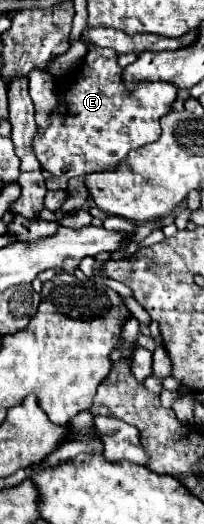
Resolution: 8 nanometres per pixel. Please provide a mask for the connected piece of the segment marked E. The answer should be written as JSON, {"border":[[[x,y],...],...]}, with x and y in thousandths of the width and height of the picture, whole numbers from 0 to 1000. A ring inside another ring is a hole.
{"border":[[[431,90],[353,158],[284,174],[284,200],[245,242],[167,261],[167,292],[265,338],[392,338],[559,323],[637,288],[775,265],[775,231],[833,212],[863,166],[833,158],[696,158],[647,177],[598,162],[598,128],[549,94]]]}

